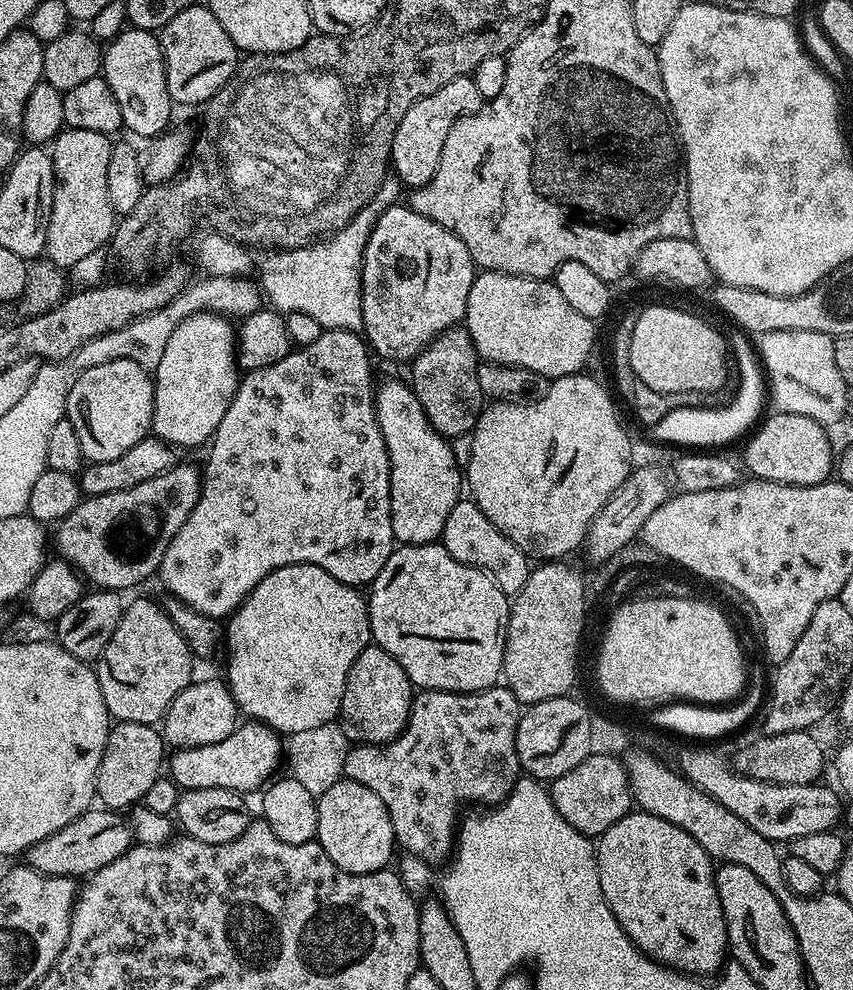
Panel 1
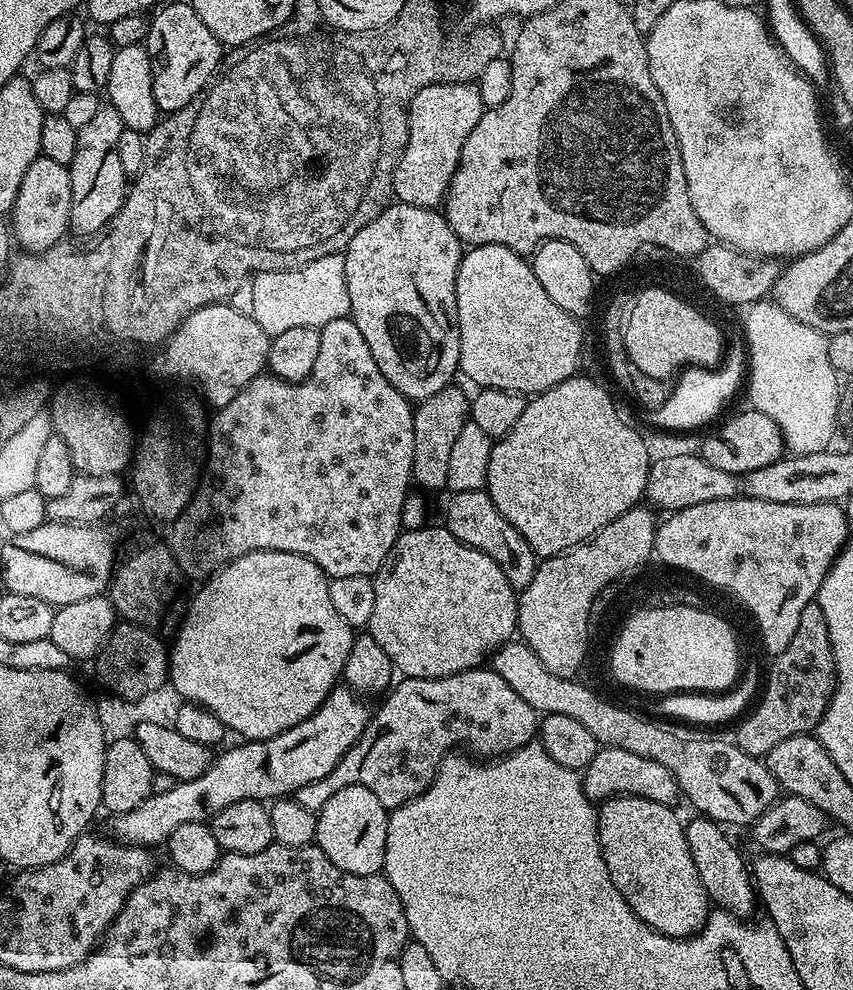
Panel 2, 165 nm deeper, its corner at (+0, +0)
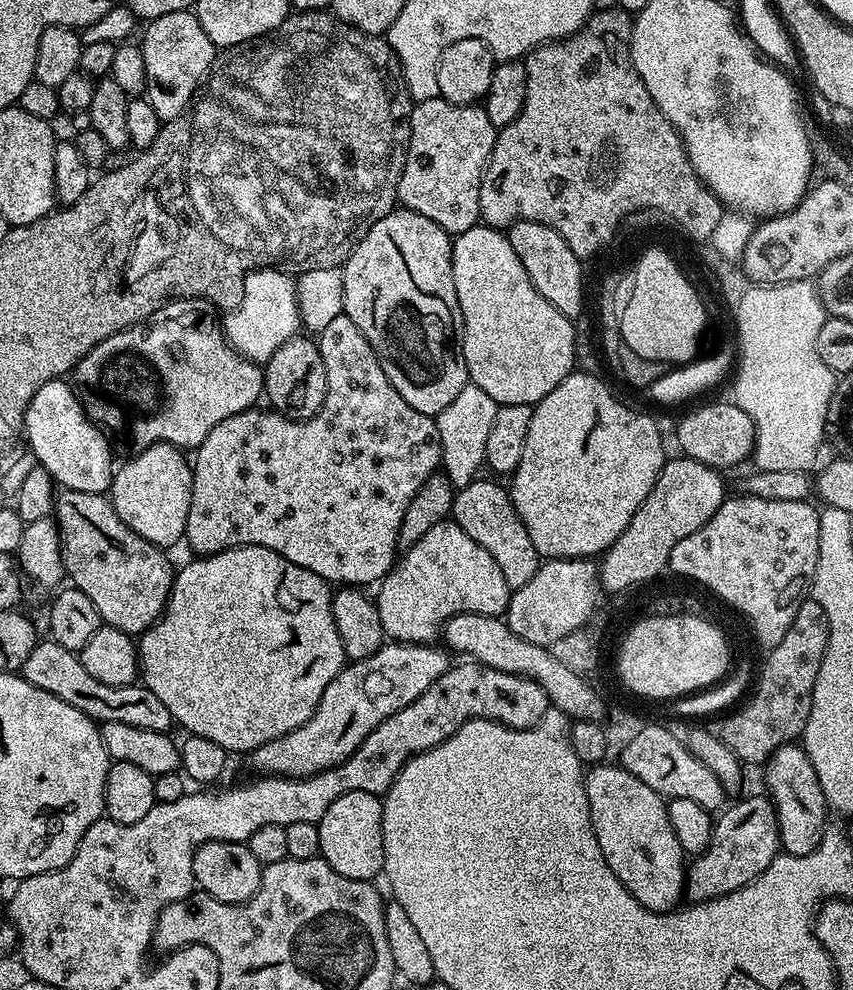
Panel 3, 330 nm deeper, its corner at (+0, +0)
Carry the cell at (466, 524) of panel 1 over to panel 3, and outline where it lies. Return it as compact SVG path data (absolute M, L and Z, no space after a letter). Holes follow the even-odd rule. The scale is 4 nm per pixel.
M475 478L464 488L459 489L452 498L451 519L455 520L494 562L498 562L498 570L502 570L502 578L506 578L509 589L515 590L526 586L530 578L540 569L542 558L534 550L534 542L530 542L530 534L526 534L526 526L522 518L518 518L518 510L514 510L512 498L507 487L495 484L492 480Z

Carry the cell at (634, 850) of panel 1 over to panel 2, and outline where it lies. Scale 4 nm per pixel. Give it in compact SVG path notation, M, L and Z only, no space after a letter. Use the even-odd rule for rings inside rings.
M614 796L599 805L598 831L600 849L608 867L608 876L618 886L622 898L654 930L674 938L687 938L696 935L708 920L710 901L698 878L698 869L694 867L694 858L690 858L690 846L684 836L685 825L680 824L673 809L641 796Z

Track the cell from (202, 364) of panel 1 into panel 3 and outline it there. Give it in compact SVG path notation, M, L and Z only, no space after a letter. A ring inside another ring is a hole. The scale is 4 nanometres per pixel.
M155 444L135 453L115 469L110 499L118 518L146 542L171 549L171 544L185 539L187 514L190 512L193 465L173 444Z

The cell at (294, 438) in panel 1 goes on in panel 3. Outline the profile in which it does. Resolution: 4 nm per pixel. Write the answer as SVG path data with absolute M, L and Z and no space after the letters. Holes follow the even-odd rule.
M343 314L332 318L327 323L326 328L318 332L318 343L320 353L322 354L322 362L326 366L326 382L328 389L326 390L326 398L322 402L322 406L318 410L316 416L310 417L308 420L287 420L275 410L267 410L268 412L259 412L259 407L253 406L246 412L239 412L230 418L226 418L226 422L218 422L218 426L214 426L214 430L210 430L210 434L206 436L206 440L202 442L196 449L193 461L193 478L191 490L190 512L187 514L187 526L185 528L185 541L189 543L197 555L212 555L221 552L224 549L235 548L238 545L262 545L268 549L274 550L278 554L282 554L290 562L294 562L298 566L302 566L306 570L310 570L314 574L318 574L323 580L328 581L332 586L368 586L364 584L375 585L384 579L384 575L392 569L393 564L398 559L398 545L400 543L400 527L402 526L402 518L406 514L406 506L410 506L410 498L414 498L414 494L424 485L426 478L430 478L441 467L441 445L439 434L436 433L435 419L426 414L422 414L418 410L414 410L414 406L410 406L410 402L406 402L406 398L402 398L402 394L398 394L398 390L394 390L394 386L390 382L390 378L386 378L386 370L382 370L382 366L378 362L378 358L374 354L374 350L370 346L370 342L366 342L366 338L362 334L362 330L358 330L358 326L354 326L354 322L350 317Z

